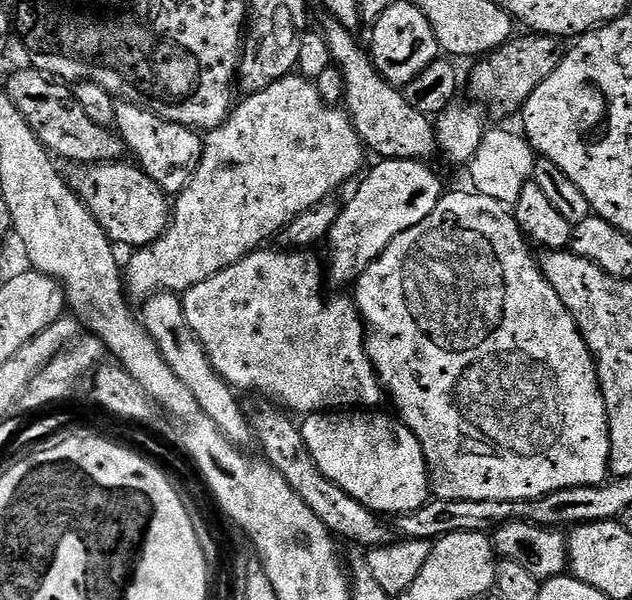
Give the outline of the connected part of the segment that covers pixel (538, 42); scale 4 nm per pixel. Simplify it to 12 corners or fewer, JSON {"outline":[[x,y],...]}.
{"outline":[[523,33],[480,58],[471,95],[511,115],[561,65],[556,35]]}

